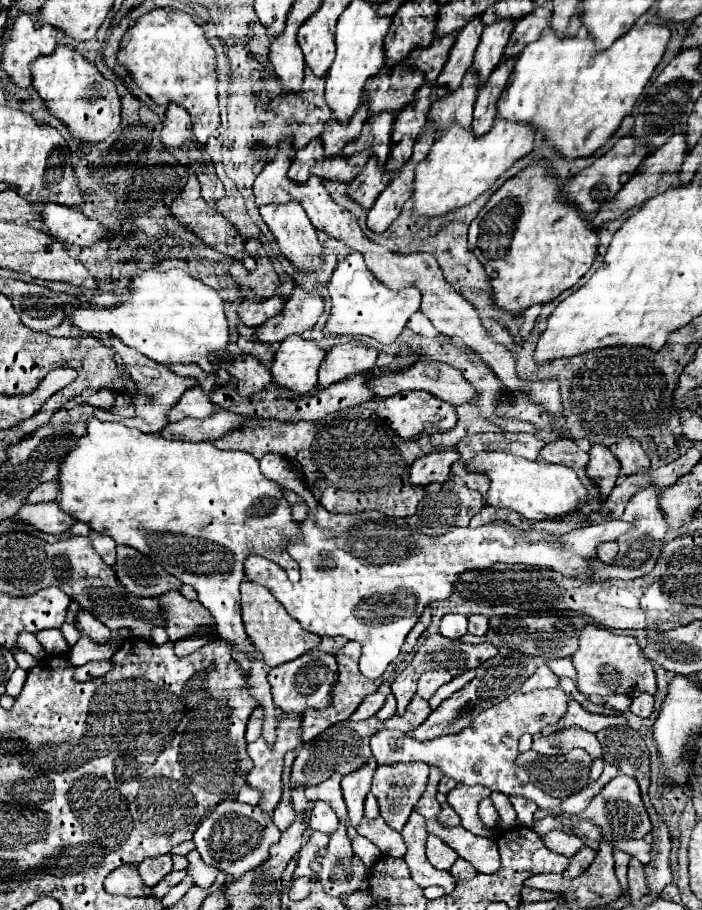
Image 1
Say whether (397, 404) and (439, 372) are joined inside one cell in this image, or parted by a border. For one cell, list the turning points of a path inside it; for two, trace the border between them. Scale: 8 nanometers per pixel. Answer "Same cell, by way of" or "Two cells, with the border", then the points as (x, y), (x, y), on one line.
Two cells, with the border (376, 399), (397, 395), (404, 391), (422, 390), (428, 391), (428, 393), (436, 395), (442, 401), (455, 406)

